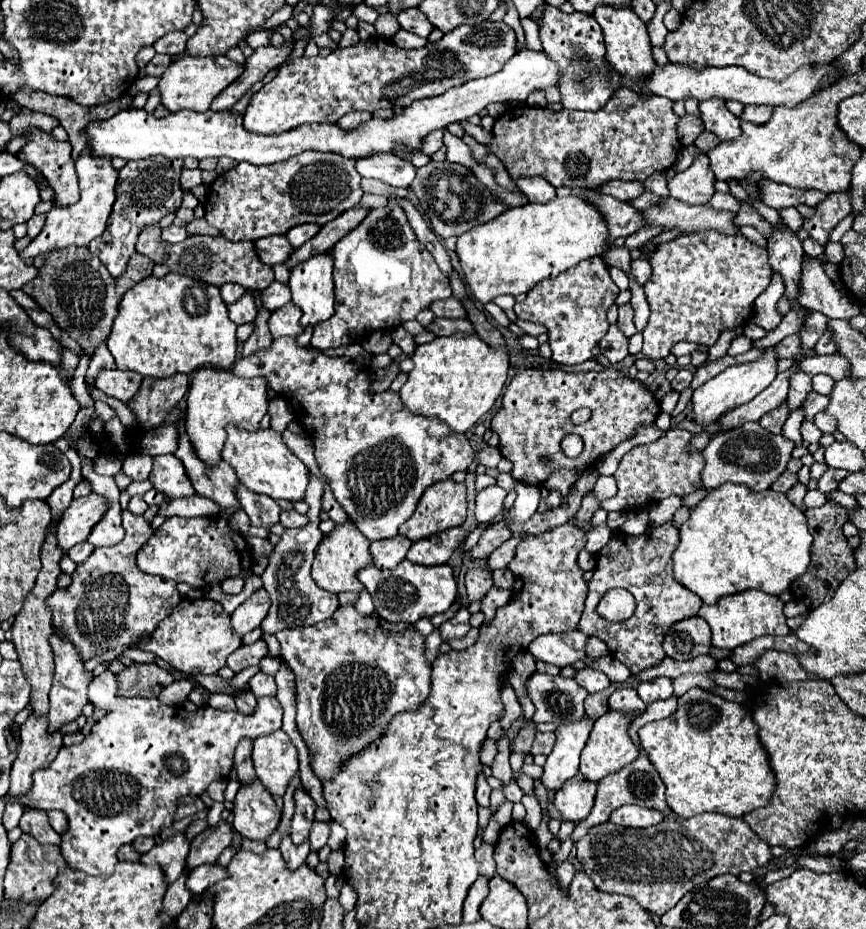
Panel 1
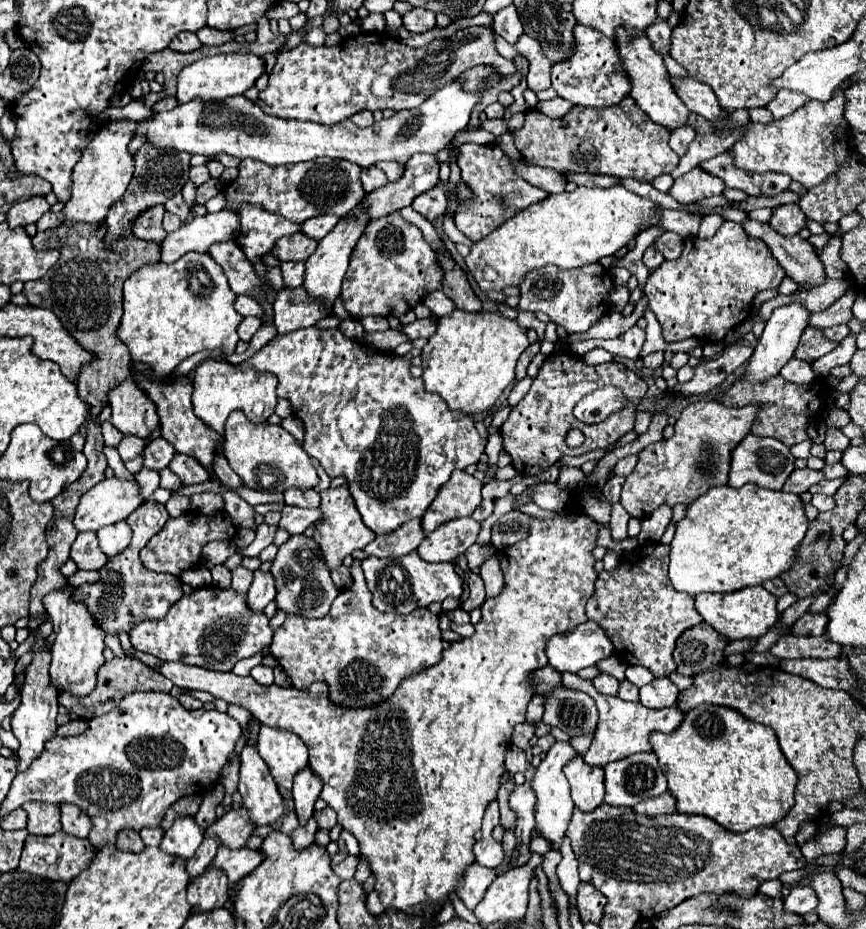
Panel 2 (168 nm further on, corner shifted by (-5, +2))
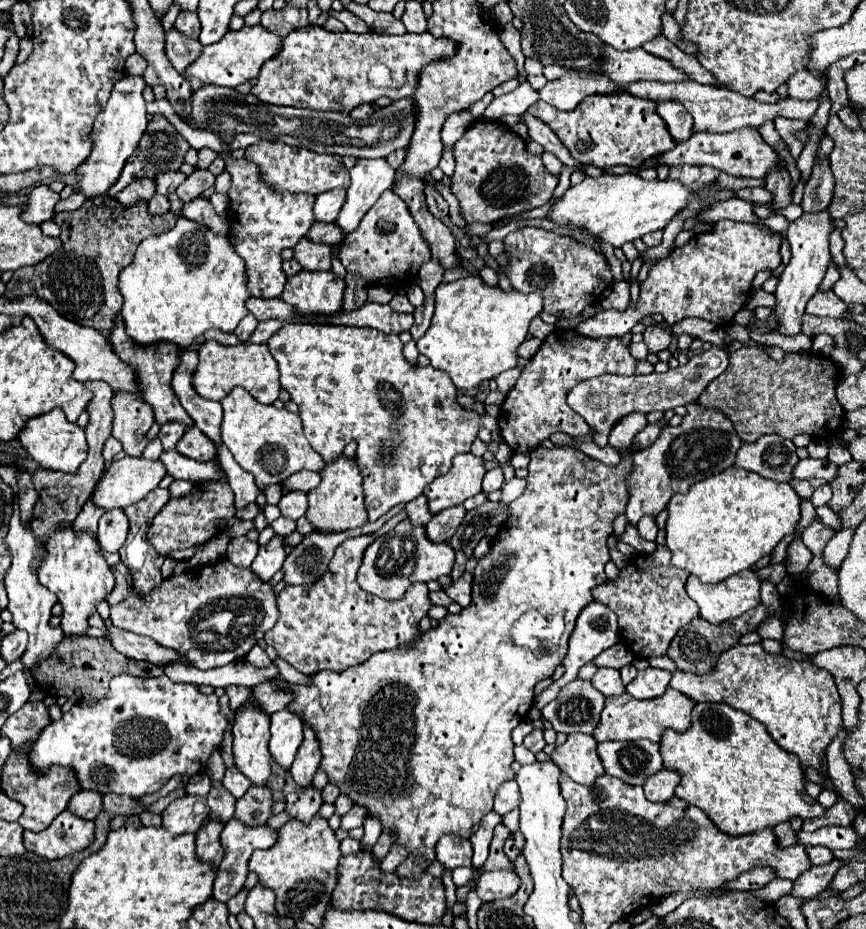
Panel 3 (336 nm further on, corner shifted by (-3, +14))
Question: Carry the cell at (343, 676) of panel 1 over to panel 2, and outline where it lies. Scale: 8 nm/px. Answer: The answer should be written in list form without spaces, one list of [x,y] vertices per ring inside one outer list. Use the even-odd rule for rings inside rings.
[[[360,560],[352,562],[350,574],[354,580],[352,586],[340,590],[340,594],[332,602],[330,612],[324,618],[306,620],[302,616],[288,616],[284,624],[274,632],[270,654],[288,672],[296,688],[308,688],[312,680],[324,680],[330,686],[332,700],[336,700],[336,704],[368,706],[388,698],[398,688],[400,680],[440,662],[442,658],[442,638],[438,628],[440,616],[432,614],[428,608],[418,608],[410,614],[382,614],[372,606],[370,600],[372,594],[368,594]]]

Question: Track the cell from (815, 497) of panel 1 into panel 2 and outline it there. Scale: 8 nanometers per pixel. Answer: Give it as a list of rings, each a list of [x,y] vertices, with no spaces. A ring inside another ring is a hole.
[[[816,494],[816,496],[812,498],[812,506],[814,506],[818,512],[832,510],[832,508],[834,508],[834,498],[830,498],[830,496],[824,496],[824,494]]]

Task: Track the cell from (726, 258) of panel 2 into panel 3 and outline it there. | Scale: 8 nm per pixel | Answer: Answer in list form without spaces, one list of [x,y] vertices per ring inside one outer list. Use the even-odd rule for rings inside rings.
[[[720,220],[706,234],[692,236],[684,246],[674,248],[664,260],[658,260],[648,278],[640,284],[640,298],[625,311],[600,310],[596,316],[580,322],[574,330],[586,338],[616,338],[630,332],[644,316],[660,314],[666,324],[682,318],[704,318],[720,326],[732,324],[738,310],[744,308],[752,280],[760,270],[774,270],[780,266],[778,234],[768,234],[754,224]]]

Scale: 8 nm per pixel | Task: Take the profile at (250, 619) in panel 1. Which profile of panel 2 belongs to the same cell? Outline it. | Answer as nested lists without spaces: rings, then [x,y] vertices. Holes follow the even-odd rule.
[[[256,570],[254,572],[254,580],[250,584],[250,590],[248,590],[248,606],[254,612],[262,612],[264,606],[274,600],[274,596],[276,596],[274,576],[270,572]]]

